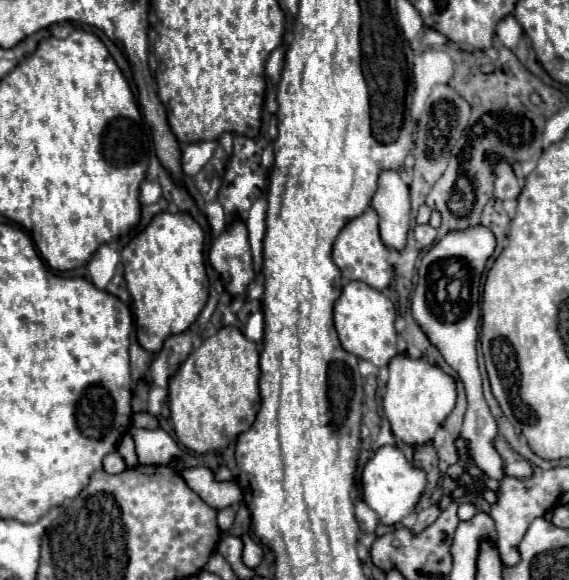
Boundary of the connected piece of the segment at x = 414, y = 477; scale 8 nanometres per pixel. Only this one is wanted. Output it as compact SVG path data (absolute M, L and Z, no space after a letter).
M385 445L379 447L373 457L367 461L361 473L361 485L363 485L363 501L379 515L379 521L383 525L395 525L409 513L413 513L423 489L425 489L425 471L421 467L415 467L411 461L405 459L403 451L397 445Z

